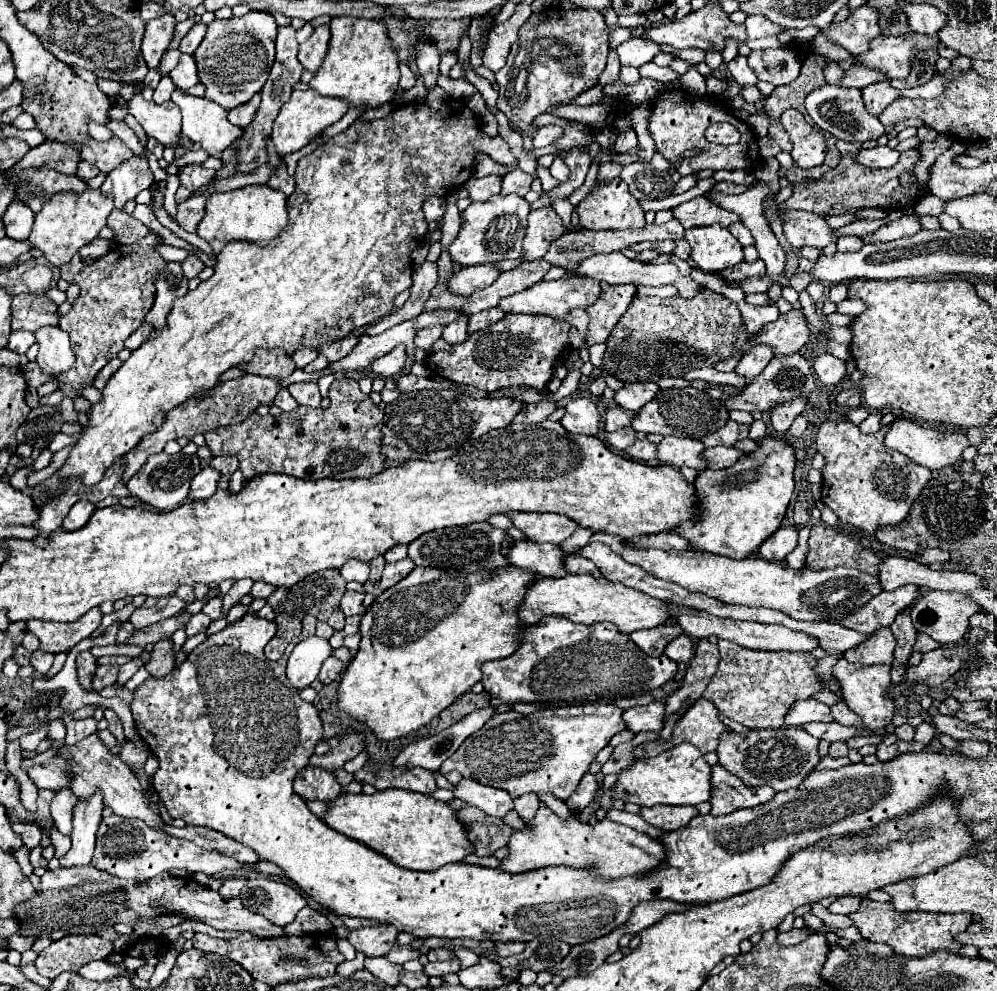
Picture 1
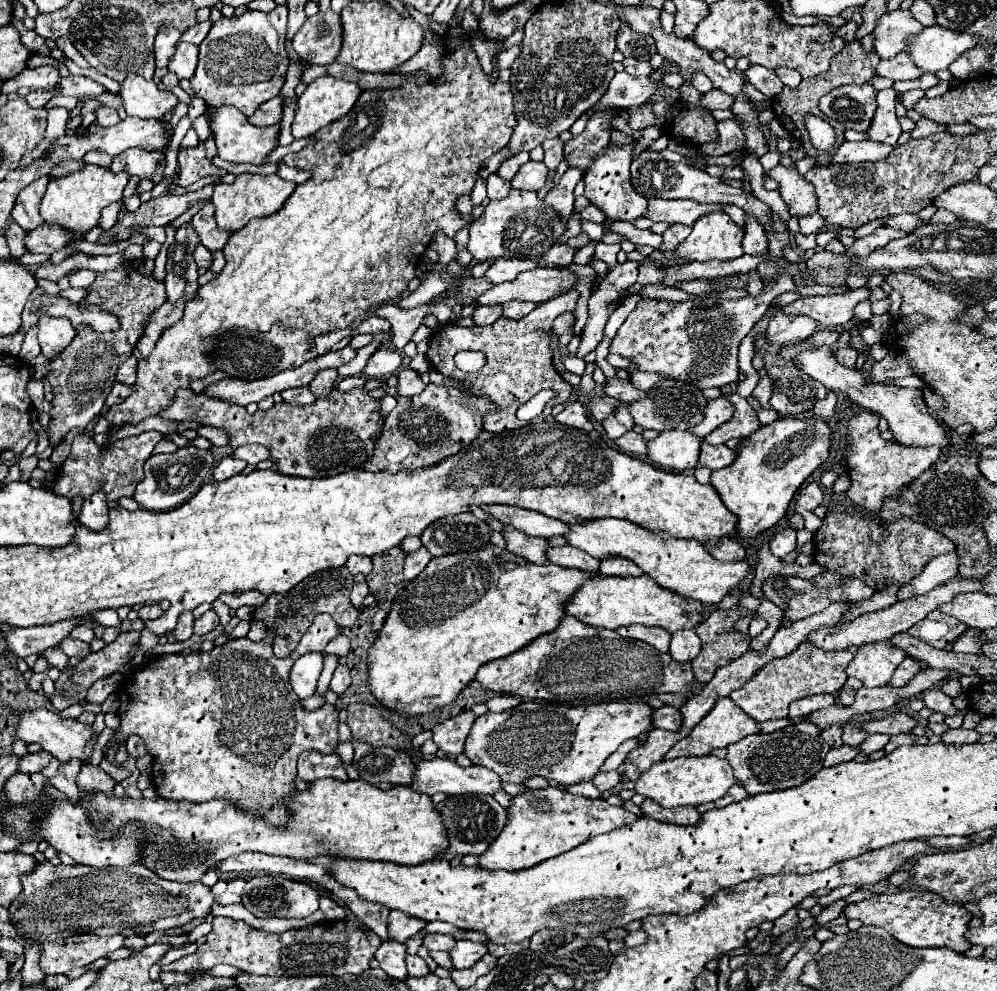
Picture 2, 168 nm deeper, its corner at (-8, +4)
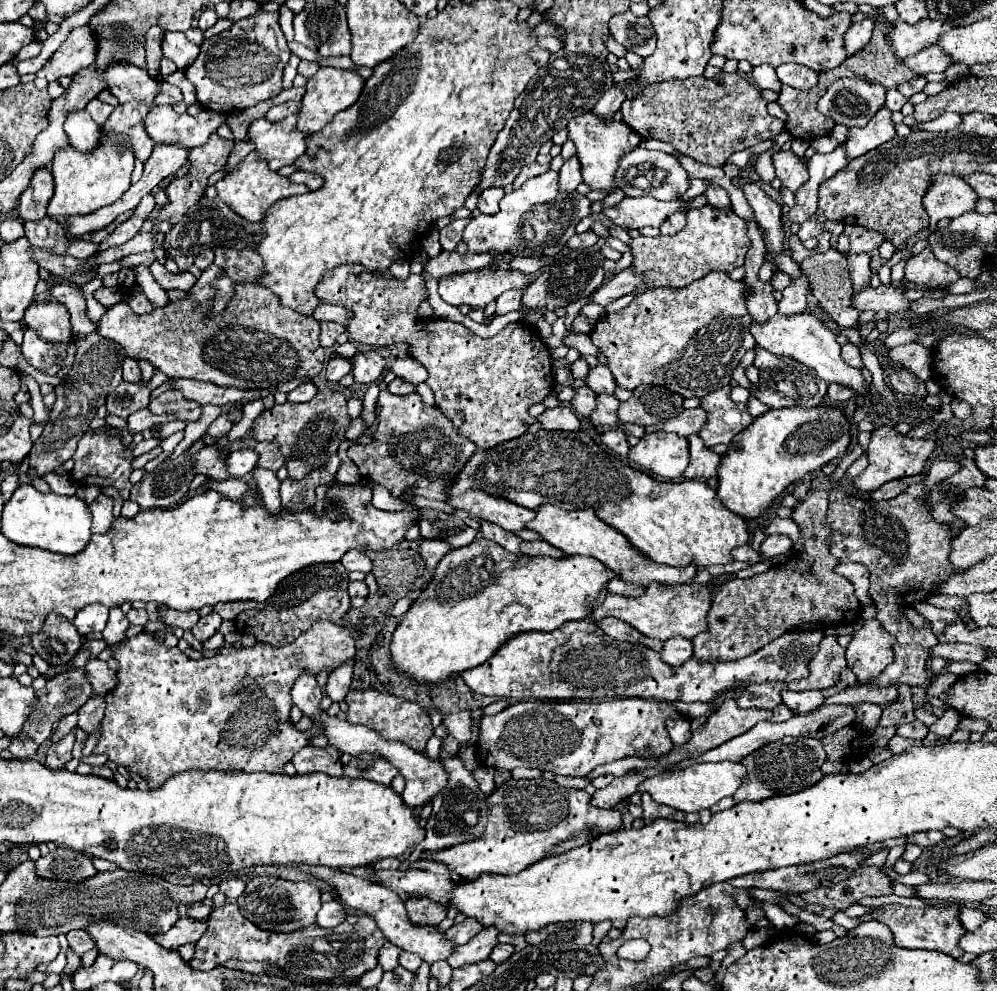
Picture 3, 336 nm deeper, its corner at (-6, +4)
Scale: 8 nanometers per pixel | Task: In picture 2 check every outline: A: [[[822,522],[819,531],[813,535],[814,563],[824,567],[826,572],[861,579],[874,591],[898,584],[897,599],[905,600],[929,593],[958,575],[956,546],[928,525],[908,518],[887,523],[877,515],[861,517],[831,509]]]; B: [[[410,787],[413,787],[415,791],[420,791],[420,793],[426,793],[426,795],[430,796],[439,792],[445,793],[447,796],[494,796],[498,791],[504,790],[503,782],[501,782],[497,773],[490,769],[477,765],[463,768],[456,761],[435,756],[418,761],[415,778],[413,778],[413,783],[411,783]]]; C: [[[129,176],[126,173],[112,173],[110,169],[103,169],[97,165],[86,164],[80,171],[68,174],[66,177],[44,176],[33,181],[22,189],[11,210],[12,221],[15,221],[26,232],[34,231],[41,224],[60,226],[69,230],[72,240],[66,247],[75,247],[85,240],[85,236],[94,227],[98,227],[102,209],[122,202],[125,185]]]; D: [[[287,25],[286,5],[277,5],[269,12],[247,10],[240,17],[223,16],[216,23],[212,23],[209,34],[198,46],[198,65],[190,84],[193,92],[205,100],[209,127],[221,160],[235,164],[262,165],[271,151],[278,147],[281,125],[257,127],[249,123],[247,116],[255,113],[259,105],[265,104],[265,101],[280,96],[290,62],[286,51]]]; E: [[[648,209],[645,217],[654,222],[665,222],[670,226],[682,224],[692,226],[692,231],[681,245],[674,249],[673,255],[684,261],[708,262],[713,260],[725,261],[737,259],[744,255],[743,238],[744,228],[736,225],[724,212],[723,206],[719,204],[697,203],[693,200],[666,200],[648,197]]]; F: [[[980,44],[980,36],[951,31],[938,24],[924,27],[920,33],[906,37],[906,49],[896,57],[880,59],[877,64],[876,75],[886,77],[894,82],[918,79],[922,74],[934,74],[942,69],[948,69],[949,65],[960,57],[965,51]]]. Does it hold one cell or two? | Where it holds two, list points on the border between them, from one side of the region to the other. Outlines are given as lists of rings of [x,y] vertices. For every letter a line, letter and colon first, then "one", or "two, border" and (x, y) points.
A: two, border (953, 552), (935, 556), (918, 574), (900, 586)
B: one
C: two, border (51, 177), (39, 202), (38, 212), (44, 223)
D: two, border (206, 106), (232, 104), (246, 116)
E: two, border (723, 212), (713, 211), (704, 214), (692, 226)
F: two, border (903, 52), (907, 54), (922, 73)

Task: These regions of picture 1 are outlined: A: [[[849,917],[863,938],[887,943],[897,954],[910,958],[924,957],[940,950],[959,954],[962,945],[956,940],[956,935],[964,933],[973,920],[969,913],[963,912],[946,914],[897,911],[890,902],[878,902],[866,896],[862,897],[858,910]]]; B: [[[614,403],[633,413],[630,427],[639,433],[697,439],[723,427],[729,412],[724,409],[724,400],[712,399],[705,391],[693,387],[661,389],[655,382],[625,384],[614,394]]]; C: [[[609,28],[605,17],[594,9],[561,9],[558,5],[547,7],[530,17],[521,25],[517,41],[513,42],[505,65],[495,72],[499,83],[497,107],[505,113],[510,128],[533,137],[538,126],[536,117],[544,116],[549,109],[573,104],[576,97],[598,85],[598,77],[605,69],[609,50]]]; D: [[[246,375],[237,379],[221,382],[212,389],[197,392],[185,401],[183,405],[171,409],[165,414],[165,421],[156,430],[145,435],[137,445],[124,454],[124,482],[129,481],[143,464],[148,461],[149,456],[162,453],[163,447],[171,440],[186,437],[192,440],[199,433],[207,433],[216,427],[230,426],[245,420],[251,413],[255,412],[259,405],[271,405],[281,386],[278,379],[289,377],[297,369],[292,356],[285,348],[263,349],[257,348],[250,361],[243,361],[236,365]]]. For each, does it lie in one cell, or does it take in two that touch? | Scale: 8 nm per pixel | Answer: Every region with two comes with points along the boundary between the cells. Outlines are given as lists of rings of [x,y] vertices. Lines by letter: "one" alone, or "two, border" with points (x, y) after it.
A: one
B: two, border (659, 388), (647, 401), (633, 414)
C: one
D: two, border (247, 374), (252, 373), (278, 378)

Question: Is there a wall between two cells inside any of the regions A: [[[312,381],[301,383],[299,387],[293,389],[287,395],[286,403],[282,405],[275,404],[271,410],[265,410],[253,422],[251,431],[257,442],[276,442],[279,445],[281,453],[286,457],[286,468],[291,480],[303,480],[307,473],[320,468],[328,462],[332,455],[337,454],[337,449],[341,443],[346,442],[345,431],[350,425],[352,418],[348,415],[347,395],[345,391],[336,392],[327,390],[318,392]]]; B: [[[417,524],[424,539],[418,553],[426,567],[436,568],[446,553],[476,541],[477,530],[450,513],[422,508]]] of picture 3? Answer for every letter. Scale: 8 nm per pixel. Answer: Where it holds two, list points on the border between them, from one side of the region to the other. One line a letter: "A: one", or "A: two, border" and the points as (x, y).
A: two, border (317, 391), (305, 402), (287, 401)
B: two, border (424, 539), (438, 538), (445, 540), (454, 547)

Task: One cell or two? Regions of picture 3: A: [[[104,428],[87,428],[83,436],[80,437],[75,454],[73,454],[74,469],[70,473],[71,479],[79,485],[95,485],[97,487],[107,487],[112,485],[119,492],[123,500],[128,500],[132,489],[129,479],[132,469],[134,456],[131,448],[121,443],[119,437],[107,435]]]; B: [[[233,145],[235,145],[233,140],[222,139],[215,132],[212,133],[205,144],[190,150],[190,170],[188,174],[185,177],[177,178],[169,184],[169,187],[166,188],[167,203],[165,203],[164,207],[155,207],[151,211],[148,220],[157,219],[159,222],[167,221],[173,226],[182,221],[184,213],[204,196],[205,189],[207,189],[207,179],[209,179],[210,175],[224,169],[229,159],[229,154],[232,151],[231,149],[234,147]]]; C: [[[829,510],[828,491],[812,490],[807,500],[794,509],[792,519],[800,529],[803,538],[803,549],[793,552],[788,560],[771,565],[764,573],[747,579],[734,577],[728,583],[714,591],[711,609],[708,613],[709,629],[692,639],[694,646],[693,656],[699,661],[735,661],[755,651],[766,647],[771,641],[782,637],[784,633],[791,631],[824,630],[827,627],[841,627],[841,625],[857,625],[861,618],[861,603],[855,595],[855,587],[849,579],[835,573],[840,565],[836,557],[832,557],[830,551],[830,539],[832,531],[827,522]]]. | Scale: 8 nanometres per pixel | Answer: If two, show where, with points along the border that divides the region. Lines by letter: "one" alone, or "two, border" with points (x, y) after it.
A: one
B: one
C: one

